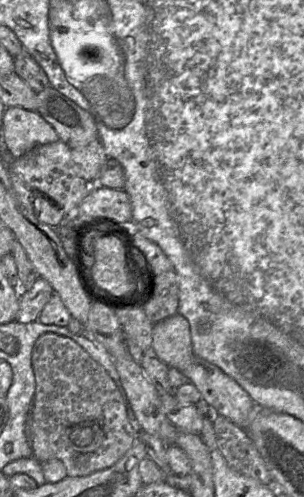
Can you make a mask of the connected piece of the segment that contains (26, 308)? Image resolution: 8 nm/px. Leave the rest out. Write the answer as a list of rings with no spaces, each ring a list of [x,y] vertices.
[[[38,277],[30,289],[22,292],[15,321],[19,323],[34,322],[54,294],[54,290],[47,280]]]

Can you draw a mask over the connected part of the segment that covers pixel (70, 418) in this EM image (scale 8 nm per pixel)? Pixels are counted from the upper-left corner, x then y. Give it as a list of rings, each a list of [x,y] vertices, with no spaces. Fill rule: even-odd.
[[[45,333],[35,341],[32,349],[31,360],[35,375],[36,388],[27,420],[27,436],[33,451],[33,456],[40,463],[45,463],[52,459],[60,460],[65,465],[67,477],[87,476],[96,471],[104,470],[114,465],[132,447],[137,439],[137,432],[128,419],[122,396],[114,380],[100,364],[98,364],[73,340],[54,333]]]

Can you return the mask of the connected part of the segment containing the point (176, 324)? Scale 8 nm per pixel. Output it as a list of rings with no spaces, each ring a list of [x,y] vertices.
[[[176,313],[154,324],[152,348],[169,367],[184,371],[194,360],[188,320]]]

